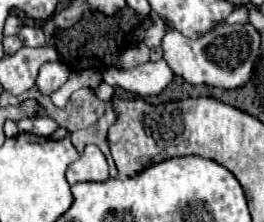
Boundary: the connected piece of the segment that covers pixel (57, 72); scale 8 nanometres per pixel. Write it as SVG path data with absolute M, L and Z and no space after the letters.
M51 61L39 69L37 89L41 95L55 93L69 77L69 69L61 61Z

